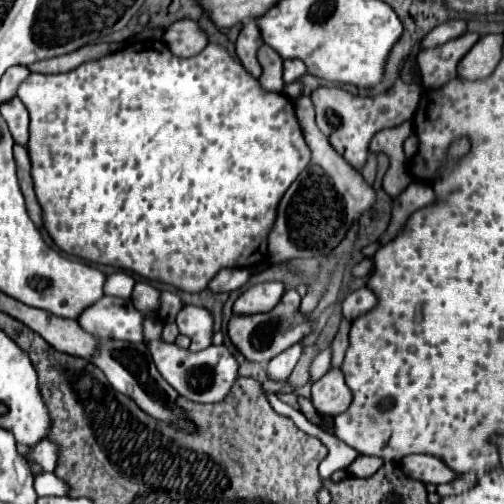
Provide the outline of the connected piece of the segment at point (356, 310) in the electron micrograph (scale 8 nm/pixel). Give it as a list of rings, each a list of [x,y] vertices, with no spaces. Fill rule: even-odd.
[[[364,286],[346,296],[346,300],[342,302],[342,314],[344,314],[344,318],[354,320],[354,318],[366,314],[368,310],[376,308],[376,304],[378,304],[378,296],[368,286]]]

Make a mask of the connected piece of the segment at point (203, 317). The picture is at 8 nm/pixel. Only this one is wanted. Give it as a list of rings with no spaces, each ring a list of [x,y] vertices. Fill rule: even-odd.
[[[184,306],[175,320],[180,334],[190,336],[190,350],[204,350],[212,344],[214,318],[210,310],[200,306]]]

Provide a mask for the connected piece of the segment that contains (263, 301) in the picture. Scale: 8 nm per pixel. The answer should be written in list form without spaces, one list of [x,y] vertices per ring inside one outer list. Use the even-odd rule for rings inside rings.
[[[278,280],[254,284],[246,292],[242,292],[242,296],[234,302],[234,312],[236,314],[270,312],[278,304],[282,292],[284,292],[284,284]]]

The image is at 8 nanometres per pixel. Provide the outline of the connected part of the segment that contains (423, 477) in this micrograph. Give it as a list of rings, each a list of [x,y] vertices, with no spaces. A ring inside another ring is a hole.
[[[408,454],[402,460],[404,466],[404,474],[408,474],[410,478],[416,478],[424,484],[432,482],[432,484],[442,484],[442,482],[452,482],[458,474],[454,470],[450,470],[444,460],[430,456],[430,454]]]

